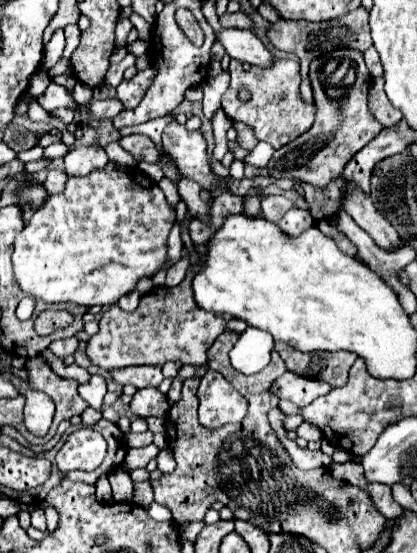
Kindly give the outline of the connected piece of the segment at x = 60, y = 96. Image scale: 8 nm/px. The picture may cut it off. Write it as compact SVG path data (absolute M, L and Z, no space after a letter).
M50 82L50 86L44 90L42 96L38 96L38 104L50 112L50 110L56 110L56 108L68 108L68 110L76 110L78 104L74 102L74 98L66 92L66 88Z

